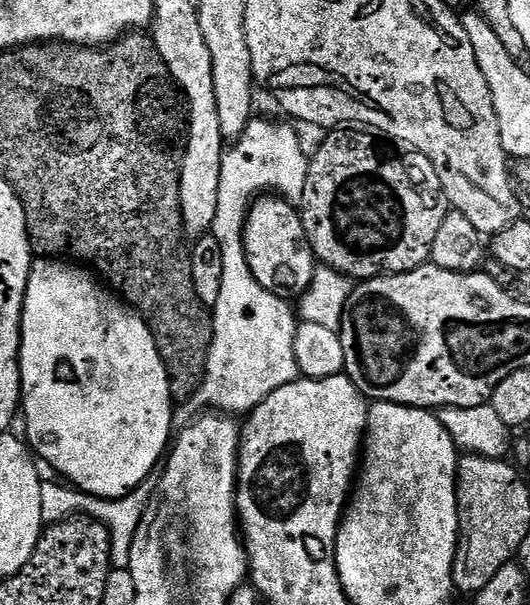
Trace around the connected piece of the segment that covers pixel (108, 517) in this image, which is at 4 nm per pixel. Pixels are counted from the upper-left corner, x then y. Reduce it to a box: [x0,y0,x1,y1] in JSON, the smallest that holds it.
[40,480,156,569]

